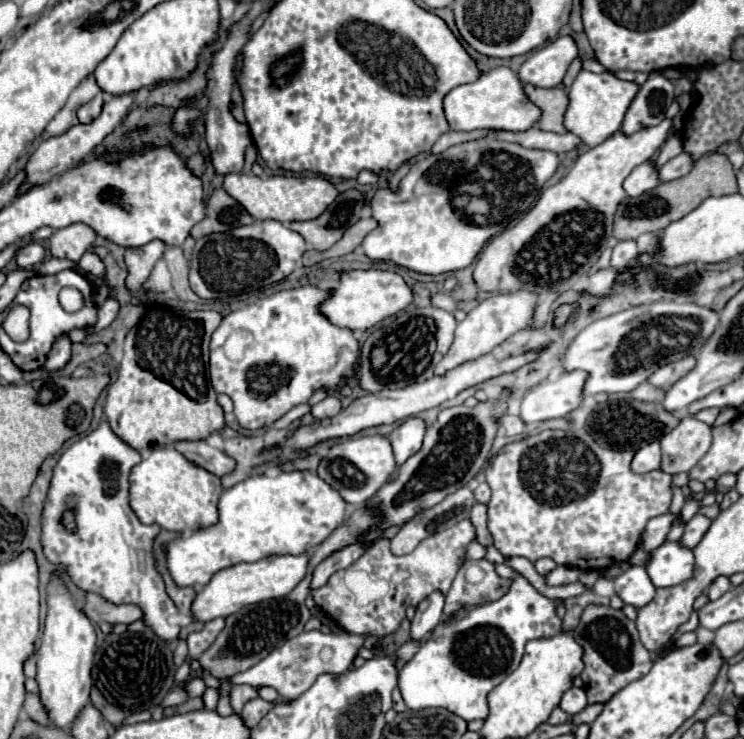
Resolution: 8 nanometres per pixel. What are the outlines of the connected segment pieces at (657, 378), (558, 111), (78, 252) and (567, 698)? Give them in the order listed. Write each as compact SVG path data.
M688 356L688 358L682 358L680 362L672 362L668 366L662 366L656 370L656 374L652 374L652 378L648 378L648 382L652 386L656 386L658 390L666 392L670 386L674 386L680 378L684 378L692 368L696 366L696 358L694 356Z
M532 84L524 86L524 92L528 98L542 108L542 118L538 122L538 128L566 134L564 128L564 114L568 108L568 94L564 88L536 88Z
M70 224L60 228L50 238L50 252L54 258L80 260L80 256L90 250L96 242L96 232L88 224Z
M574 686L564 692L562 702L560 702L560 708L562 708L566 714L570 714L570 716L582 712L586 706L588 706L588 700L586 700L584 688L574 688Z

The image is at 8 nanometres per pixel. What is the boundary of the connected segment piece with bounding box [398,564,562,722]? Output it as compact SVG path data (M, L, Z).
M496 564L504 578L514 578L510 592L500 602L464 608L446 624L438 624L432 634L422 640L416 656L400 670L398 688L408 708L446 708L452 714L470 720L488 716L486 694L496 688L510 672L514 672L524 656L524 646L536 638L552 638L560 632L562 620L556 616L554 600L544 598L516 570Z

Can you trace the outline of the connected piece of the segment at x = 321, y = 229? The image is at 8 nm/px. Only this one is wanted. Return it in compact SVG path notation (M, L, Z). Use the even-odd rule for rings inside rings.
M348 190L336 198L336 202L320 216L308 222L292 222L290 228L314 248L328 250L336 244L348 226L364 216L364 194L356 190Z

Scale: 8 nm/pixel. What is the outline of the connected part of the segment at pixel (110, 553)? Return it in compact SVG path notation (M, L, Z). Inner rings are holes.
M104 420L94 432L90 432L88 436L80 438L78 442L74 442L70 448L64 450L64 454L60 456L54 472L52 472L52 480L50 480L50 488L44 500L44 510L42 510L42 550L44 556L50 564L62 568L62 572L82 590L86 592L96 592L98 596L102 596L106 602L110 604L136 604L142 610L142 622L144 626L148 626L150 630L154 630L154 634L162 640L176 640L178 632L180 632L180 624L176 624L176 614L178 608L172 602L172 598L166 594L166 586L162 580L162 574L156 568L156 558L154 558L154 538L160 534L160 526L152 524L146 526L138 520L138 516L134 514L134 510L130 508L130 470L142 460L140 452L136 452L134 448L130 448L128 444L124 444L108 426L108 422ZM106 462L114 462L114 474L104 480L102 478L102 468ZM108 488L114 488L114 496L108 494ZM72 512L74 514L74 522L76 522L76 530L70 532L66 530L66 526L62 524L64 514Z

